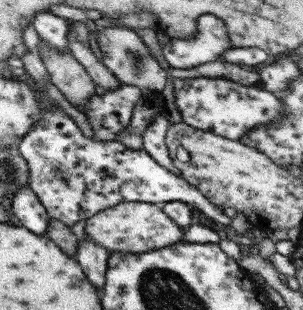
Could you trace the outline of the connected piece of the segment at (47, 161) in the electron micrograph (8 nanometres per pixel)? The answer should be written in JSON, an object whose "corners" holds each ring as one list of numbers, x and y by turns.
{"corners":[[50,99,48,103,49,107,46,108,46,111,42,111,42,117,38,119,36,126,30,128,30,131,18,142,18,148,20,155,28,161,28,167,30,167,30,188,34,190,38,200,41,200,50,219,58,220,71,228,77,222,86,221,98,212,122,204,122,202,148,202,162,205,166,202,182,201,198,207,215,222,230,225,229,216,212,204,187,180,159,165,144,148,133,150,120,141,114,140,111,144,96,138,88,138,84,136,76,122,60,107,57,101]]}

